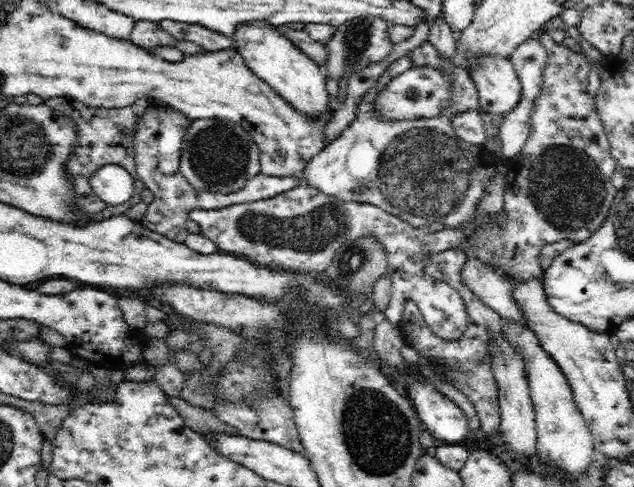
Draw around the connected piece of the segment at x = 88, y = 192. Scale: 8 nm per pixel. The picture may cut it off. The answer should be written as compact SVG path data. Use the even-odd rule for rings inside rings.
M68 96L52 97L43 101L45 105L48 105L51 109L57 109L60 113L77 123L77 149L73 151L73 155L69 157L69 167L66 167L66 173L68 173L69 182L73 184L73 197L72 205L76 207L76 210L86 217L96 217L98 221L103 221L113 217L115 215L121 215L125 213L132 205L137 205L141 201L141 193L146 186L140 179L139 174L136 172L136 160L134 159L133 140L134 134L138 125L138 122L145 116L145 112L150 107L151 100L147 97L141 97L140 100L135 101L133 105L119 107L119 108L93 108L85 105L83 102L71 99ZM107 165L119 165L121 168L127 168L131 170L133 176L135 189L133 198L130 201L119 205L109 205L103 202L94 192L90 185L90 177L99 168L103 168Z

